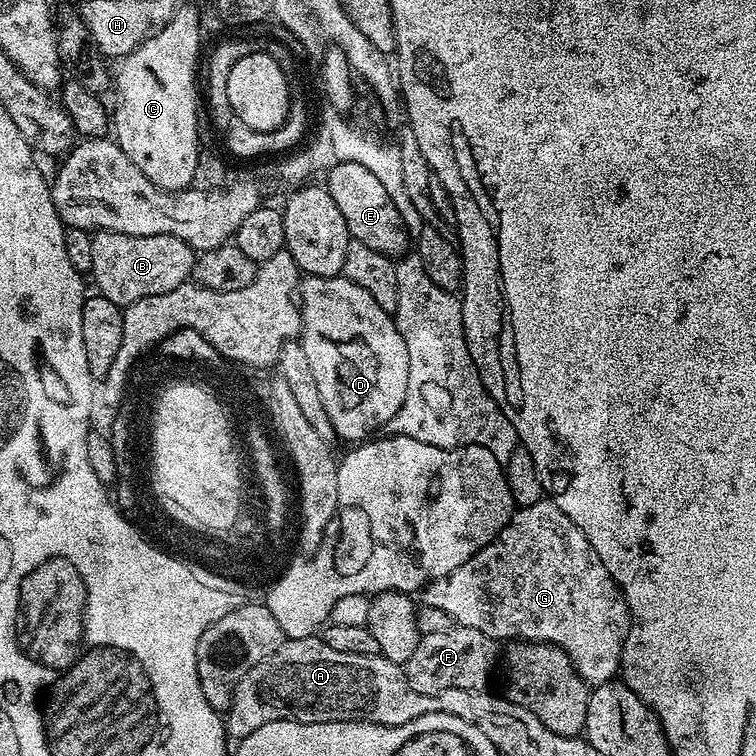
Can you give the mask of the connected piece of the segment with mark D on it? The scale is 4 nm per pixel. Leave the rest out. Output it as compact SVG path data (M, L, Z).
M342 274L339 276L304 276L300 282L298 303L300 305L300 334L298 339L301 346L306 350L306 359L310 362L314 382L318 385L318 395L322 398L322 406L326 408L326 418L330 418L330 426L341 441L343 439L352 440L348 442L367 441L373 434L381 431L379 428L383 424L391 425L395 421L398 410L406 398L406 382L410 378L410 354L406 354L406 342L402 342L402 334L398 330L393 313L382 310L382 306L378 306L378 302L374 302L374 298L370 298L370 294L366 294L366 290L362 290L362 286L354 286L354 282L350 282Z

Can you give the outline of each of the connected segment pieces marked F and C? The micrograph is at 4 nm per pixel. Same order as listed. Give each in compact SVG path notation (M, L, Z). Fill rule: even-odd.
M453 626L450 630L442 630L442 634L426 634L421 636L418 646L414 646L414 654L410 654L408 663L403 665L406 678L418 694L438 694L442 690L451 688L465 688L474 690L475 688L484 690L489 687L488 679L492 676L492 667L496 664L497 641L491 640L482 630L470 630Z
M181 6L173 12L172 17L155 34L143 40L130 55L123 57L119 61L120 73L117 74L116 72L114 76L114 90L116 88L116 108L114 104L115 142L124 151L126 158L130 158L130 162L134 162L134 166L138 166L138 170L142 170L142 174L146 174L146 178L150 178L150 182L154 182L154 186L164 188L170 193L185 191L193 183L194 170L198 166L198 154L202 151L202 144L200 144L200 120L196 117L196 63L199 60L201 63L200 16L194 9Z

